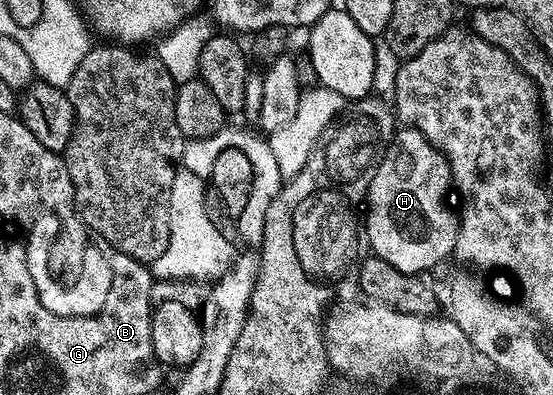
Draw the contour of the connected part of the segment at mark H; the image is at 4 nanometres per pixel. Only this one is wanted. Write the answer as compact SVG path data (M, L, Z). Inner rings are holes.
M401 128L392 135L391 141L385 151L385 158L379 164L379 172L375 172L375 180L371 182L369 189L369 197L367 199L367 209L363 214L363 234L367 239L367 246L369 246L376 257L387 260L387 264L391 264L395 268L399 268L399 272L407 272L408 274L425 274L429 272L432 266L437 266L445 257L450 257L453 254L453 249L457 243L457 223L459 221L458 215L453 214L445 207L445 193L450 193L451 179L449 176L449 165L444 156L438 152L431 143L423 136L423 132L414 130L412 128Z

